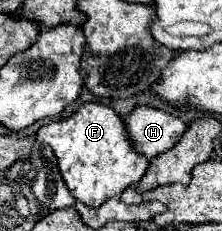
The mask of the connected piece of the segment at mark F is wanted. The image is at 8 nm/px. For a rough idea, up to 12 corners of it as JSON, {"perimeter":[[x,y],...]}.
{"perimeter":[[99,103],[43,125],[69,193],[99,207],[149,159]]}

